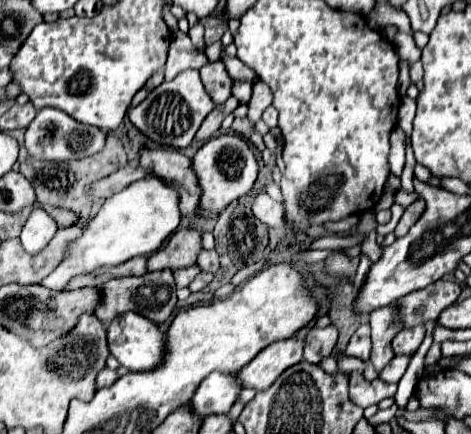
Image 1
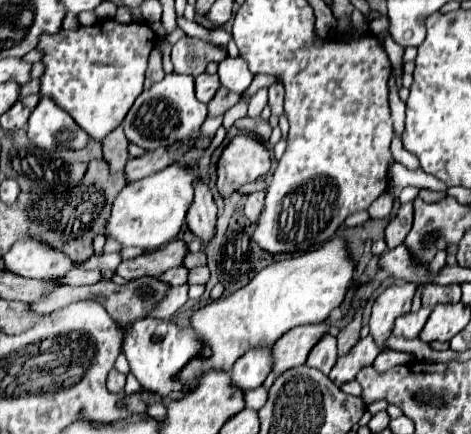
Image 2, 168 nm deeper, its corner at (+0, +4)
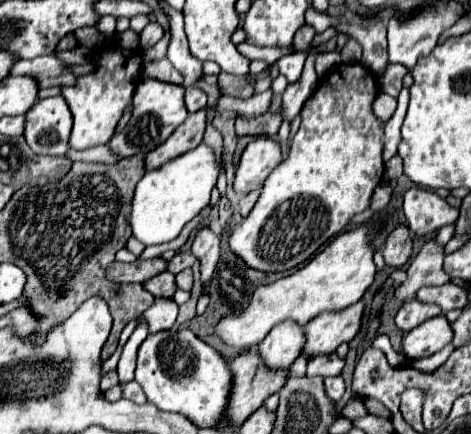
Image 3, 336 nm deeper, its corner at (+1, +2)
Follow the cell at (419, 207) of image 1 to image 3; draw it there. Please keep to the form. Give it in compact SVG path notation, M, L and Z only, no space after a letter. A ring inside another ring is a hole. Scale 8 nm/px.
M399 224L385 240L383 258L385 258L387 266L391 266L391 268L403 266L411 254L411 248L413 248L413 238L411 238L409 228L405 224Z

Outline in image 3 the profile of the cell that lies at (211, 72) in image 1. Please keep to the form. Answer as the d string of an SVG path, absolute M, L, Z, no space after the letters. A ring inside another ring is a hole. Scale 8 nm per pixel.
M191 86L185 90L185 104L189 112L197 112L207 106L207 94L199 86Z

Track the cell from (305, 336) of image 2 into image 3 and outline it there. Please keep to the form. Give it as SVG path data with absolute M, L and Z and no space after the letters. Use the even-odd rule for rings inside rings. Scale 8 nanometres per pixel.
M357 302L351 308L345 308L341 312L323 312L317 318L313 318L305 326L305 348L303 348L303 354L307 354L309 360L311 360L317 354L335 352L341 342L349 342L357 334L359 324L361 324L361 314L363 314L363 302Z

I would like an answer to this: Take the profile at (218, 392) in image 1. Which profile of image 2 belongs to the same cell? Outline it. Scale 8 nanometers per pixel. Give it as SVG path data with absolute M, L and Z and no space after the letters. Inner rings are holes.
M256 346L248 350L230 374L234 374L234 386L242 386L242 390L252 390L264 384L268 378L270 370L274 366L274 356L272 356L272 346Z

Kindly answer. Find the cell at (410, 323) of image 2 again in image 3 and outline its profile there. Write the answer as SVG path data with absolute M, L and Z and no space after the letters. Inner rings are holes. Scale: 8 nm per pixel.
M415 298L401 306L401 310L395 316L395 324L399 330L403 330L403 334L407 334L421 322L425 322L433 316L439 316L439 314L441 314L441 308L437 308L435 304L423 304Z

